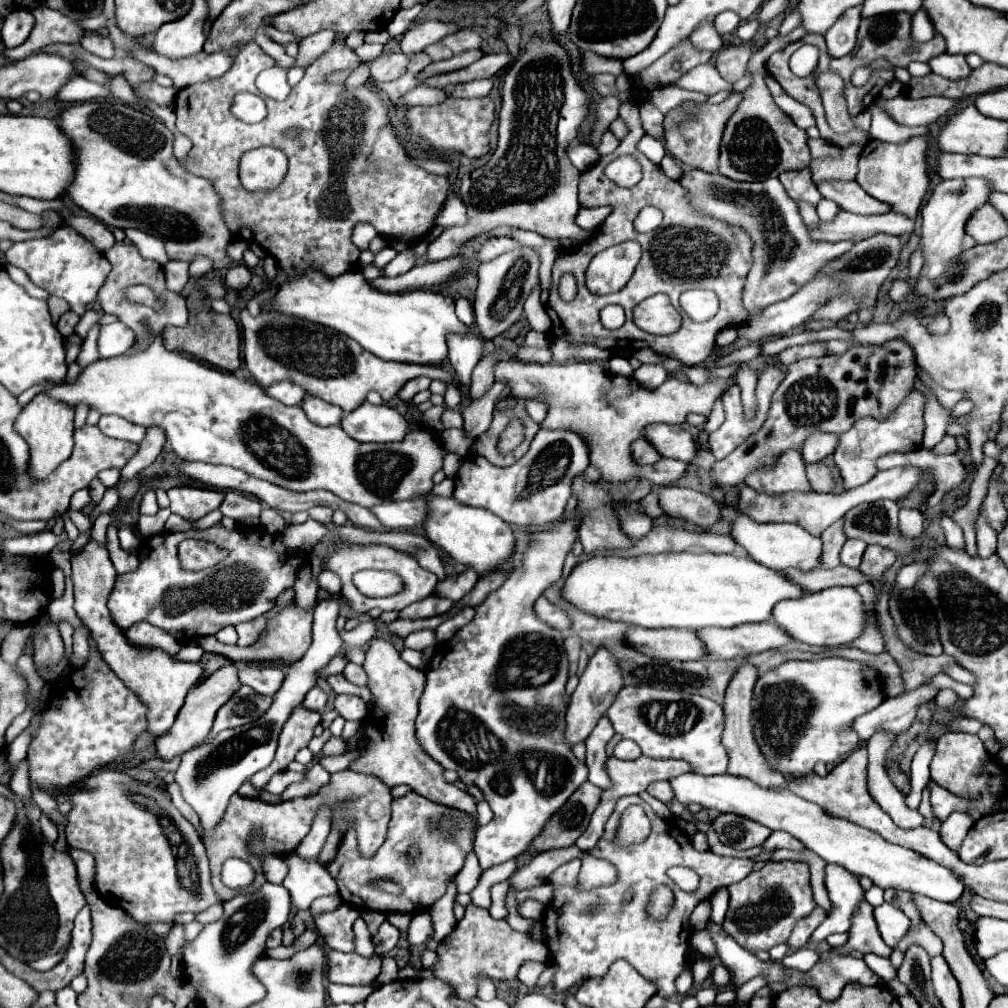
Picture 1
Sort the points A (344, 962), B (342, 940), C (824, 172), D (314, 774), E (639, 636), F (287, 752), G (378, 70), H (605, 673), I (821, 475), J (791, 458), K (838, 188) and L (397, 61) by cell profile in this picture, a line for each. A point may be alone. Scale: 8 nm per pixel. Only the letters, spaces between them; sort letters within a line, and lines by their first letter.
A
B
C
D
E
F
G L
H
I
J
K

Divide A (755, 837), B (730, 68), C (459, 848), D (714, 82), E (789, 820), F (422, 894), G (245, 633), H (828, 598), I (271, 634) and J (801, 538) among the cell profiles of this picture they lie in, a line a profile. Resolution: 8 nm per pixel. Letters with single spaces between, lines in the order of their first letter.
A
B
C F
D
E
G
H
I
J

